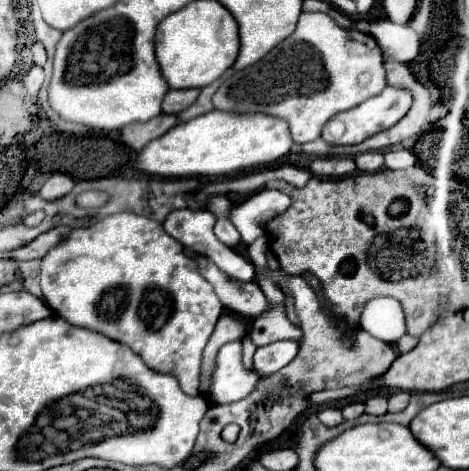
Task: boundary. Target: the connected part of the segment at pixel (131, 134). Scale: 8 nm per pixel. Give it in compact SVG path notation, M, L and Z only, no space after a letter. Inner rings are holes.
M161 115L147 123L131 123L121 131L121 139L133 151L141 151L149 141L167 133L175 123L177 119L173 115Z

